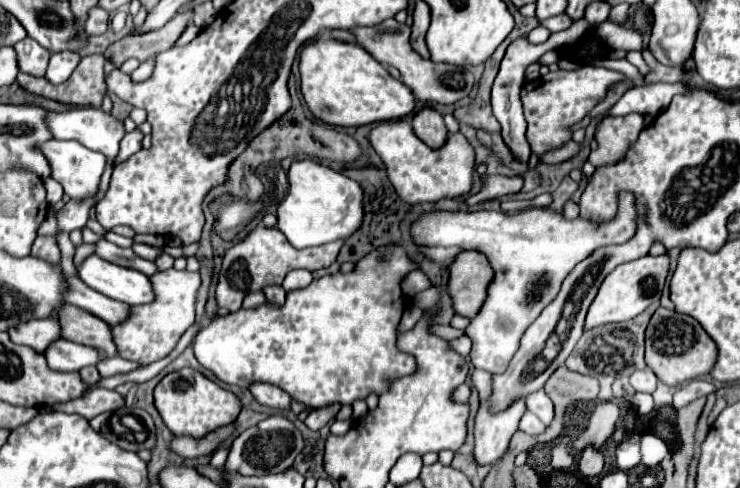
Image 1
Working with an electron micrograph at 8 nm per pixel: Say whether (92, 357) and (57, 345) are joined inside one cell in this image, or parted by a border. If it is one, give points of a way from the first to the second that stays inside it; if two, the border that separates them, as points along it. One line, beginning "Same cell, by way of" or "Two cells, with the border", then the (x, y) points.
Same cell, by way of (75, 350)

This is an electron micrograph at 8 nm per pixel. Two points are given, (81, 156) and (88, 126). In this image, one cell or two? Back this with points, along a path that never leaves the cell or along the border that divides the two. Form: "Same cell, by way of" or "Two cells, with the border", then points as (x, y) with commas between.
Two cells, with the border (53, 137), (56, 140), (78, 141), (84, 146), (90, 147), (90, 150), (104, 154), (107, 158), (107, 166), (102, 175), (97, 193)

